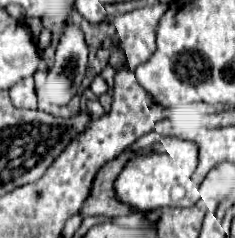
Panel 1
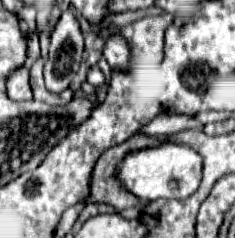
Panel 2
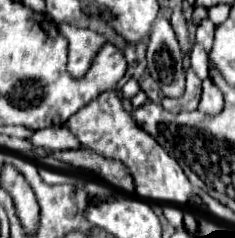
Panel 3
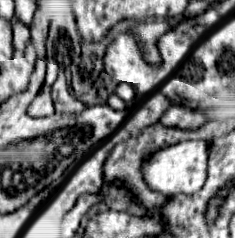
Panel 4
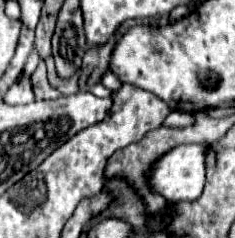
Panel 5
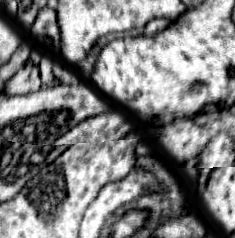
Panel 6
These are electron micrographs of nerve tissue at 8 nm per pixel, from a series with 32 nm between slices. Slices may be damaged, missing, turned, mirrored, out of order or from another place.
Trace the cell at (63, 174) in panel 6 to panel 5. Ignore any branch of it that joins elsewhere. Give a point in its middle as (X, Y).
(23, 229)

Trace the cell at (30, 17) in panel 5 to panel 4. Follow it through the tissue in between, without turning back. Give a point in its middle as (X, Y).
(25, 9)

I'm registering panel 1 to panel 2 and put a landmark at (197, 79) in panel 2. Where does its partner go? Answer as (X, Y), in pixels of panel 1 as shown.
(191, 70)

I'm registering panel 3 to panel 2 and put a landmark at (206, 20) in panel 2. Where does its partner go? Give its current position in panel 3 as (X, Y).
(26, 27)

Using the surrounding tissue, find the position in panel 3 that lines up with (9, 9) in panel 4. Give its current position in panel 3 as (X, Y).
(215, 17)

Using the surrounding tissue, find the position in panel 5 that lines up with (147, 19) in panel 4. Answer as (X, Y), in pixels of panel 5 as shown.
(151, 14)

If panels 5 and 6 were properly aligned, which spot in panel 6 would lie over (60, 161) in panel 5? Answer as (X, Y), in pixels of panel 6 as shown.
(81, 151)

